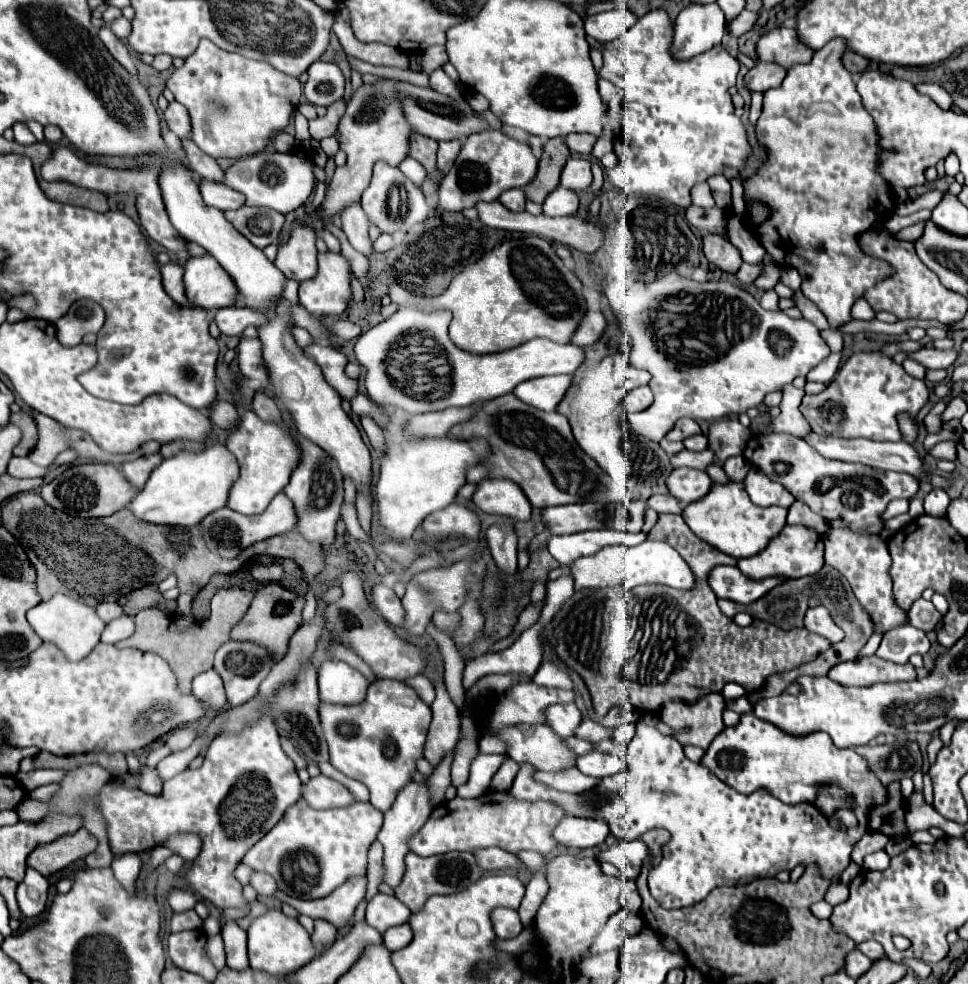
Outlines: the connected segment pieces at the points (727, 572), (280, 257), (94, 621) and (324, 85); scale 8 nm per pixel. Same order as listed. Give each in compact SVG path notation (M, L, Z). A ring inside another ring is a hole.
M715 566L709 576L707 584L717 594L717 598L735 600L739 604L749 604L765 596L771 588L781 584L783 578L765 578L765 580L751 580L739 572L737 566Z
M297 224L285 244L279 246L275 266L297 282L309 280L317 272L317 232L313 226Z
M55 594L51 600L31 608L27 620L45 642L55 644L69 660L83 660L99 644L99 636L105 630L105 622L97 616L95 608L65 594Z
M315 62L309 66L309 80L303 88L307 100L315 106L331 106L339 98L343 98L345 78L337 64Z

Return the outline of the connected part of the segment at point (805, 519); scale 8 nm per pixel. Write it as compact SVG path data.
M793 502L793 506L789 508L789 516L787 516L787 524L803 524L809 528L815 528L815 532L825 534L829 530L829 524L817 516L815 512L811 512L811 508L803 502Z

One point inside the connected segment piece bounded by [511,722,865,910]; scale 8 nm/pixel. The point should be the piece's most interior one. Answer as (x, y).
(719, 837)

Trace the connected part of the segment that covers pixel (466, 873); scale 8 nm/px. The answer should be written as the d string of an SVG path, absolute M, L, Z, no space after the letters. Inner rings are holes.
M409 852L407 858L407 872L403 876L403 882L395 888L395 896L415 914L421 912L423 904L433 894L455 894L463 888L469 888L483 876L483 868L477 864L475 854L471 852L447 852L439 856L417 856L415 852Z

